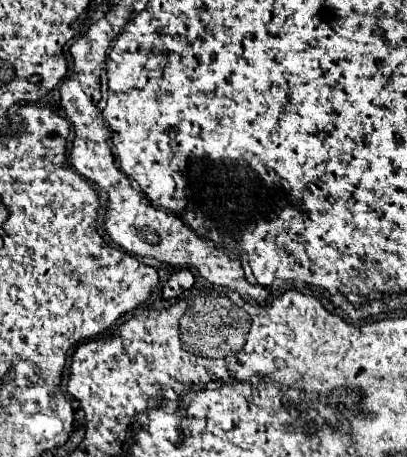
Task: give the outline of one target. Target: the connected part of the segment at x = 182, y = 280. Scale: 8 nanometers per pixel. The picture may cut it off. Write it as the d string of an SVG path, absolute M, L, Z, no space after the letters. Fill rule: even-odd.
M178 269L170 279L168 283L164 285L162 289L162 297L164 299L172 299L172 297L178 297L182 291L190 289L194 285L194 275L190 269Z

